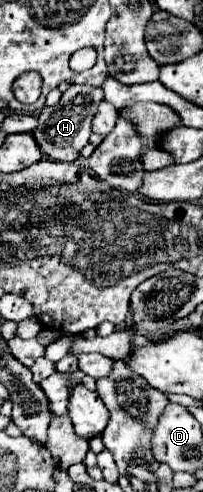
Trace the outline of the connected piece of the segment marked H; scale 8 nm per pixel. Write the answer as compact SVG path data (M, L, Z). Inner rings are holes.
M72 85L68 91L62 93L62 99L54 107L44 107L38 115L38 127L34 129L34 139L38 141L44 155L58 159L58 161L74 161L78 159L80 149L88 143L92 131L92 119L98 105L104 101L102 87L92 85Z

